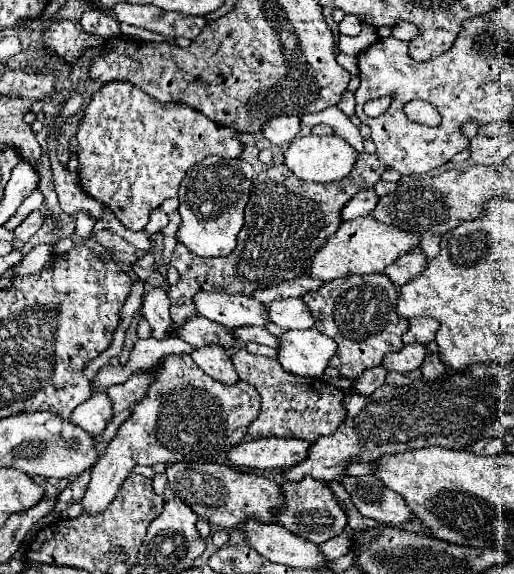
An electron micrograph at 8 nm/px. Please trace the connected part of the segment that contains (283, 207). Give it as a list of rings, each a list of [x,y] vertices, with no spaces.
[[[358,154],[352,172],[342,182],[320,184],[302,182],[282,166],[272,166],[258,174],[250,188],[250,200],[244,212],[244,228],[238,234],[238,246],[224,258],[202,258],[188,252],[184,244],[176,244],[170,264],[180,272],[180,280],[170,286],[170,316],[174,328],[184,318],[196,316],[192,296],[200,290],[220,290],[232,294],[252,294],[258,288],[274,286],[284,280],[292,280],[304,274],[312,254],[324,244],[332,232],[340,226],[340,208],[360,190],[372,188],[386,166],[380,166],[374,154]]]

